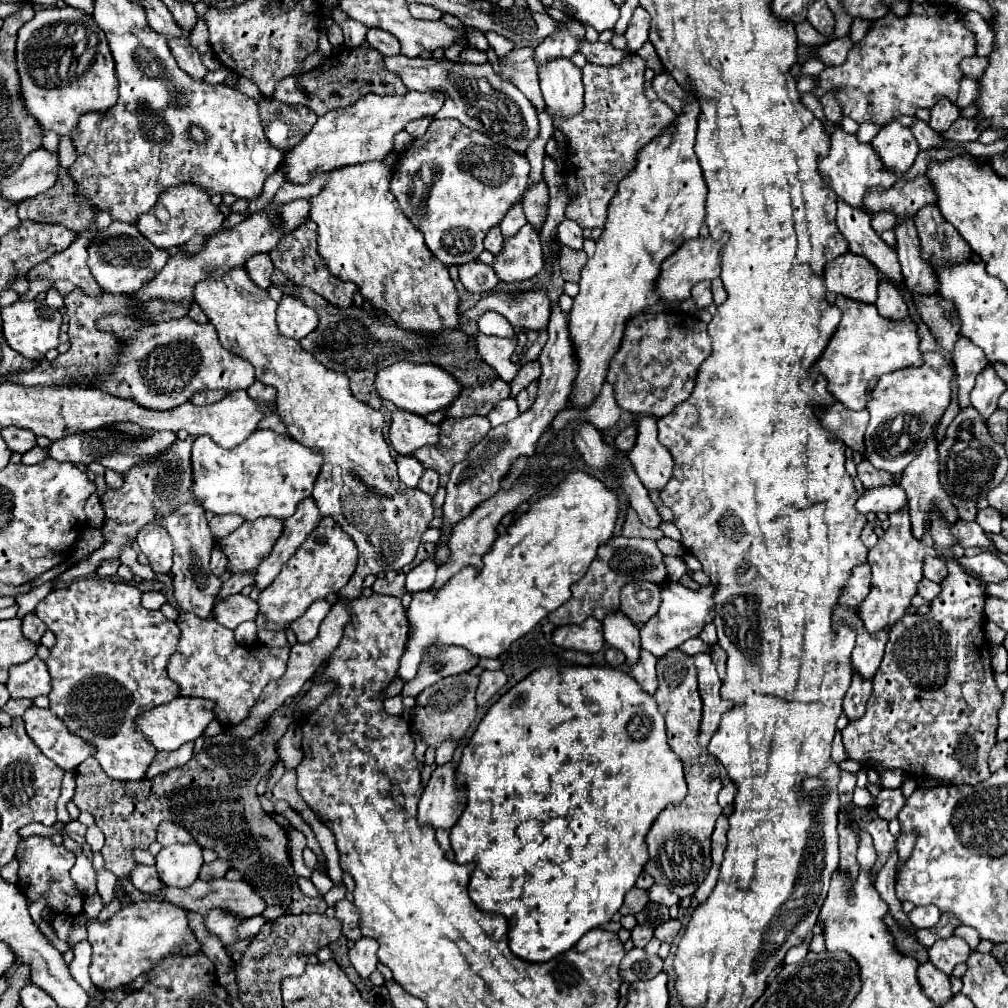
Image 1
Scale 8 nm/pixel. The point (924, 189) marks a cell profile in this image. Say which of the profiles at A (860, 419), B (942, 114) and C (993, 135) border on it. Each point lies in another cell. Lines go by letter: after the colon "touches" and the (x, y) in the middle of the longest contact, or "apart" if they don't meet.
A: apart
B: apart
C: apart

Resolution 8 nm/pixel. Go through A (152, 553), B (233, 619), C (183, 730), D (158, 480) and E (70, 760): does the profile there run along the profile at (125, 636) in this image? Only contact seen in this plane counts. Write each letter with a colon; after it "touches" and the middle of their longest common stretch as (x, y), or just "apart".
A: apart
B: apart
C: touches (141, 731)
D: touches (73, 580)
E: touches (72, 731)

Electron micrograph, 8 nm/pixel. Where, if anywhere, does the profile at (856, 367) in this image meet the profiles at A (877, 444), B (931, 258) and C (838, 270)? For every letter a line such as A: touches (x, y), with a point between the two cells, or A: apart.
A: touches (889, 373)
B: apart
C: touches (854, 299)

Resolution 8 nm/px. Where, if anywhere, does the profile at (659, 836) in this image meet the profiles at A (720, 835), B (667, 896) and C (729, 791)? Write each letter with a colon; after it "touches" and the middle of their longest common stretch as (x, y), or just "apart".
A: touches (711, 839)
B: touches (669, 888)
C: touches (717, 797)

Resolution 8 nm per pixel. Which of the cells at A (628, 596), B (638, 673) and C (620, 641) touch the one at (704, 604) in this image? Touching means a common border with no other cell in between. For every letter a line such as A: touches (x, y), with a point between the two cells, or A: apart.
A: touches (657, 609)
B: touches (650, 653)
C: touches (639, 638)

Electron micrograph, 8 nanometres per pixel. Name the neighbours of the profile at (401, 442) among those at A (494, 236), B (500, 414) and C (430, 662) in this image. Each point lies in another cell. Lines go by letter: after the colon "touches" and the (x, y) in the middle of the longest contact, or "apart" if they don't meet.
A: apart
B: apart
C: apart

